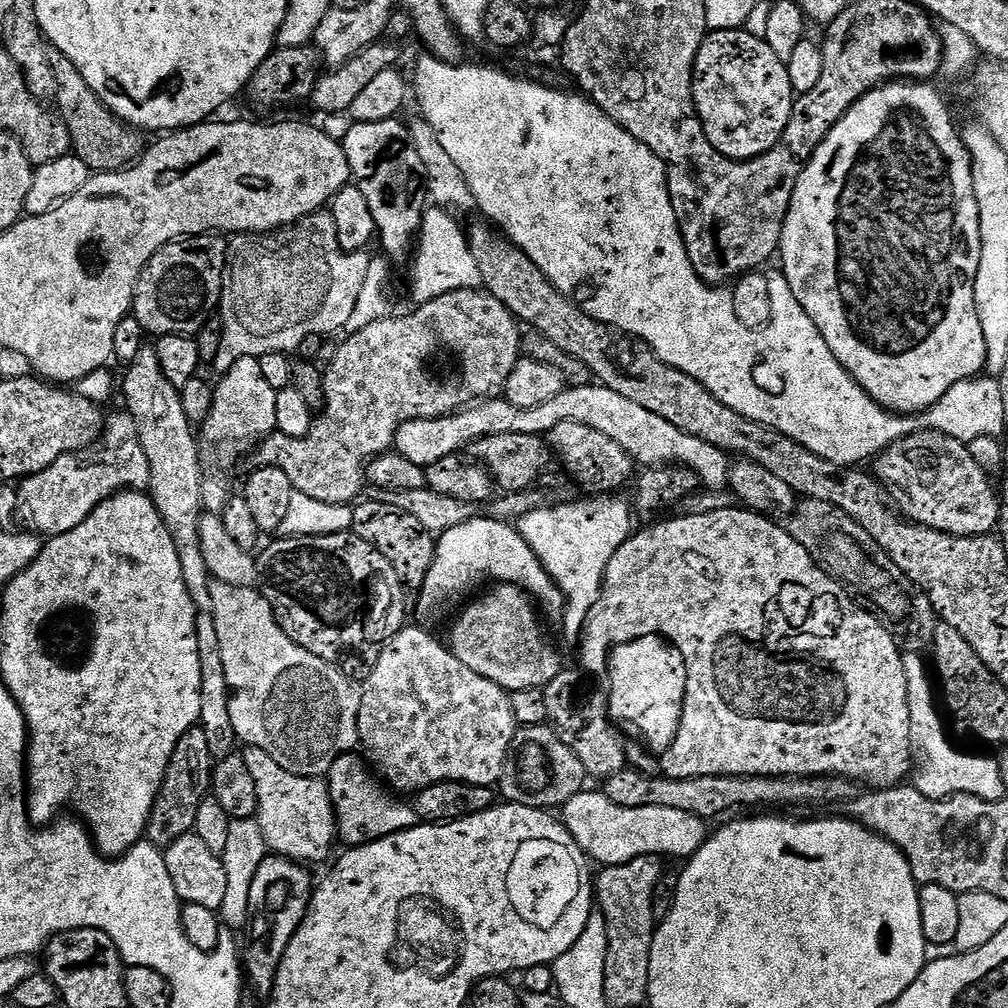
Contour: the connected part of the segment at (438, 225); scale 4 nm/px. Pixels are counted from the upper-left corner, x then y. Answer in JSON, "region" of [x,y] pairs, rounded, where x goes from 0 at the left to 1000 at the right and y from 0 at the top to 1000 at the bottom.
{"region":[[[438,206],[422,207],[420,220],[417,224],[413,245],[411,248],[411,255],[413,254],[413,256],[411,258],[411,266],[409,268],[409,294],[413,298],[411,300],[414,303],[422,302],[425,299],[429,299],[433,295],[438,295],[438,292],[446,291],[449,290],[450,288],[476,286],[479,283],[479,278],[474,269],[474,262],[470,258],[470,252],[465,246],[463,231],[461,230],[459,223],[457,222],[456,224],[450,217],[452,216],[443,207],[438,207]]]}

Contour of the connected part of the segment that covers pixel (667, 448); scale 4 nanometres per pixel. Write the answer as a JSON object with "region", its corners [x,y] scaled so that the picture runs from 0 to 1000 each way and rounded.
{"region":[[[594,379],[576,385],[561,384],[554,395],[529,405],[515,405],[502,395],[488,395],[483,399],[473,399],[450,413],[436,413],[434,417],[408,417],[395,427],[391,444],[407,454],[407,458],[424,465],[438,454],[459,449],[474,435],[482,435],[486,431],[540,433],[548,429],[554,419],[577,419],[601,431],[601,435],[609,435],[609,438],[613,438],[613,442],[617,442],[617,446],[621,446],[621,450],[625,450],[632,461],[678,462],[693,474],[699,485],[722,484],[722,472],[726,469],[727,461],[723,449],[708,443],[704,438],[696,438],[696,435],[688,435],[688,431],[673,427],[673,423],[665,423],[661,415],[645,411],[645,407],[625,399],[625,395],[617,395],[617,391],[609,391],[609,387]]]}

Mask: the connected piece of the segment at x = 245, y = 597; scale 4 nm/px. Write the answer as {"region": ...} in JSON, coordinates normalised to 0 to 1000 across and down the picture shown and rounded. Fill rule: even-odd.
{"region":[[[211,577],[208,593],[212,593],[212,621],[216,624],[216,645],[220,649],[220,661],[224,661],[228,704],[228,720],[234,725],[239,739],[264,744],[280,764],[297,770],[324,771],[327,760],[337,750],[346,749],[349,741],[357,738],[355,704],[357,687],[346,672],[332,659],[324,659],[315,649],[300,645],[276,621],[268,597],[253,582],[241,583]]]}

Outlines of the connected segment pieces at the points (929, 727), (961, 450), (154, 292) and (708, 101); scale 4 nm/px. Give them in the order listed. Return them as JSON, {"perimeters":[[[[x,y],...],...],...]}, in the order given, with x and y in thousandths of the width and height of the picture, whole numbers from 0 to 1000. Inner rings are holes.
{"perimeters":[[[[898,646],[896,652],[899,685],[903,692],[903,732],[911,751],[907,762],[907,781],[924,794],[937,794],[940,790],[969,790],[975,794],[997,793],[998,783],[994,780],[991,757],[985,751],[983,754],[980,750],[963,750],[960,746],[951,746],[940,735],[940,730],[933,719],[933,710],[924,698],[927,679],[926,676],[925,679],[921,676],[921,667],[913,656],[914,652],[902,646]]],[[[924,427],[904,429],[868,453],[868,460],[867,471],[870,478],[898,516],[943,532],[979,532],[989,527],[993,489],[988,489],[988,484],[984,481],[985,473],[974,462],[970,462],[959,439],[952,439],[938,431]]],[[[218,232],[192,234],[178,240],[166,242],[141,268],[135,281],[135,291],[131,293],[130,313],[135,314],[144,330],[152,334],[188,333],[193,334],[201,325],[207,324],[206,317],[218,305],[218,293],[224,281],[227,239]]],[[[721,28],[720,30],[712,30],[711,32],[703,31],[692,50],[690,63],[687,67],[687,96],[690,102],[690,112],[694,114],[694,119],[698,123],[700,137],[717,155],[723,155],[725,159],[747,159],[750,155],[760,153],[774,140],[786,116],[788,92],[784,85],[784,73],[782,72],[781,63],[776,58],[772,58],[772,54],[768,54],[768,50],[764,50],[764,46],[758,41],[757,35],[750,33],[749,36],[748,33],[742,31],[738,28]]]]}

